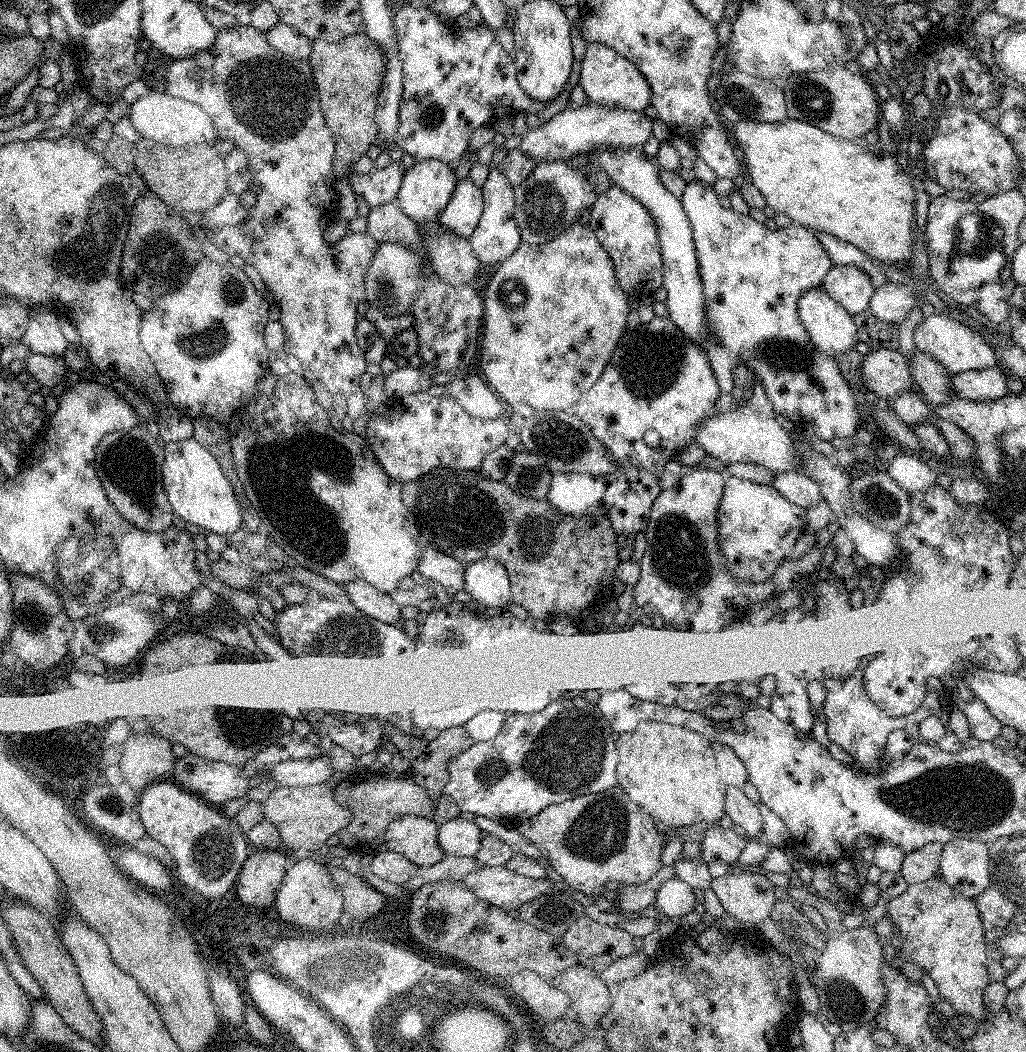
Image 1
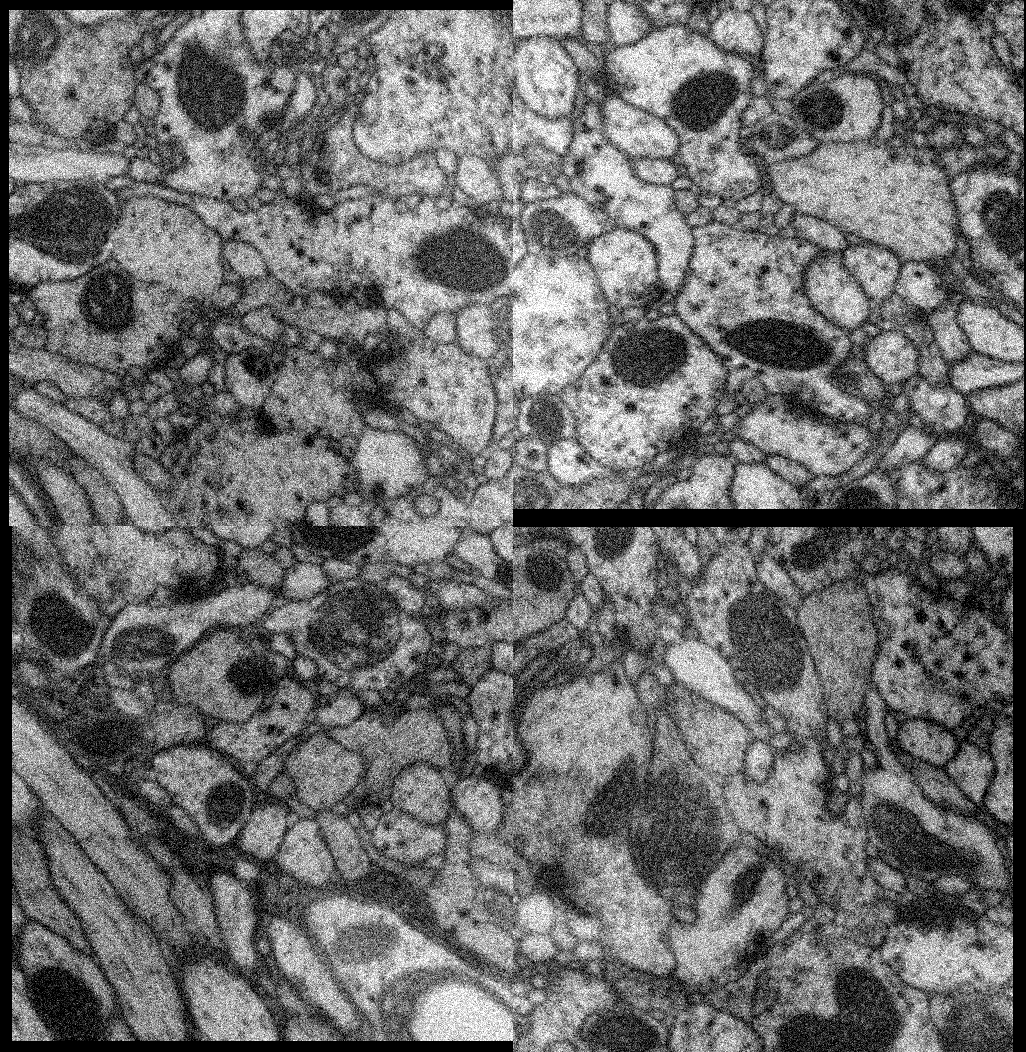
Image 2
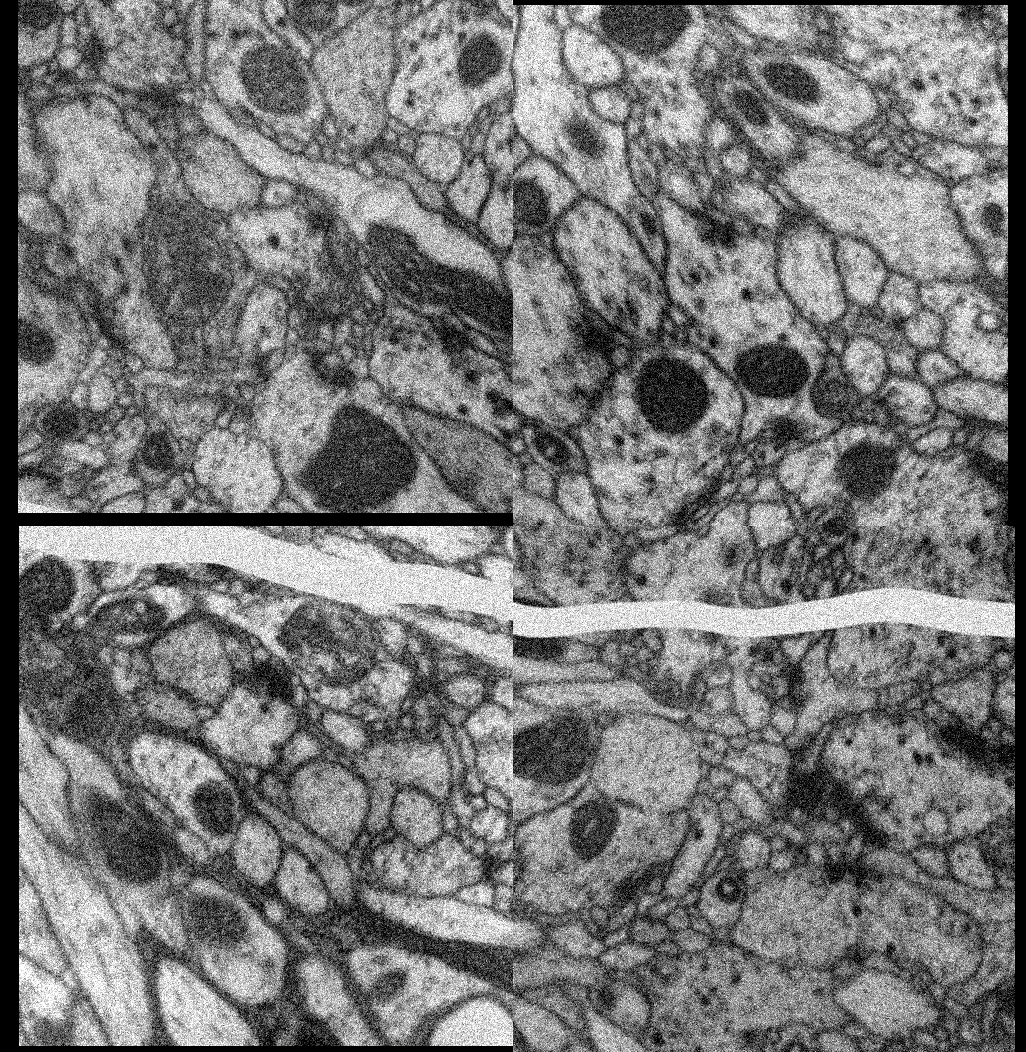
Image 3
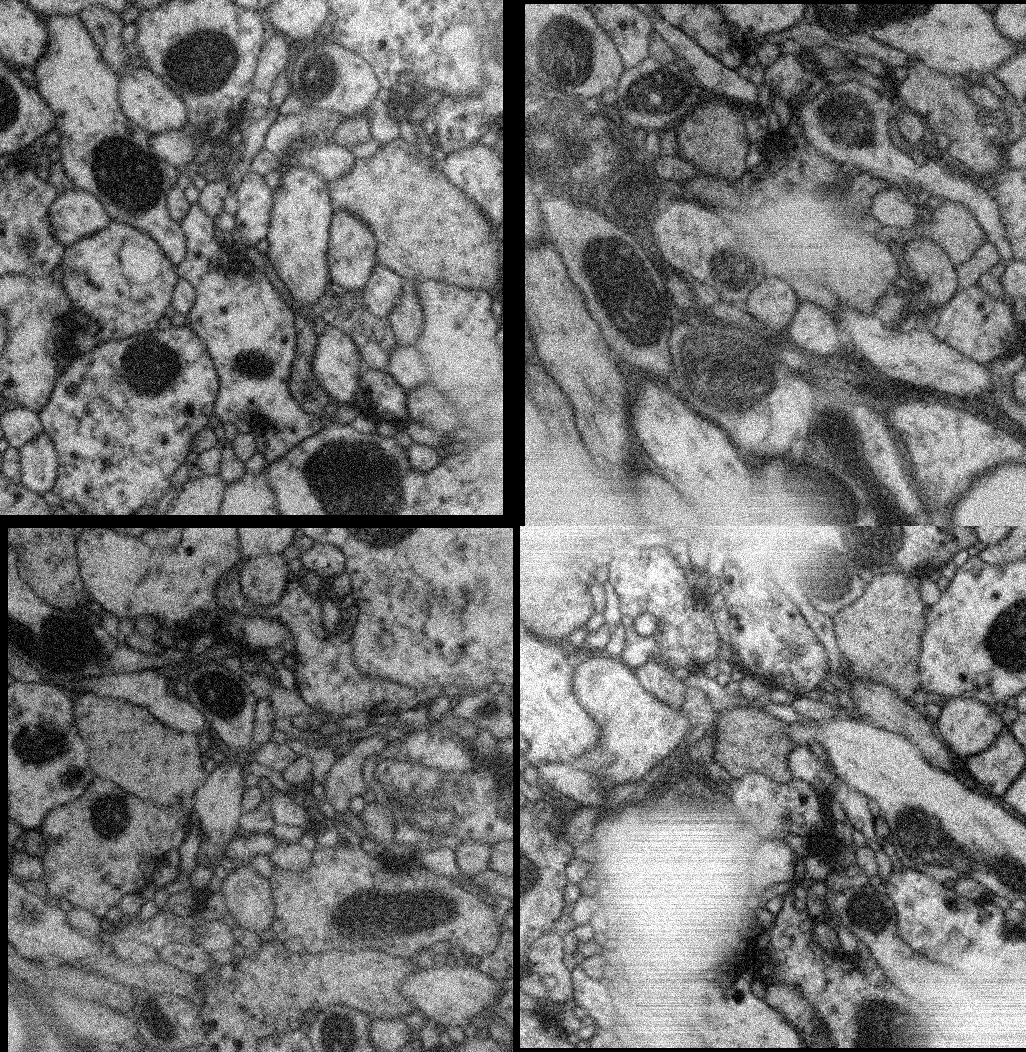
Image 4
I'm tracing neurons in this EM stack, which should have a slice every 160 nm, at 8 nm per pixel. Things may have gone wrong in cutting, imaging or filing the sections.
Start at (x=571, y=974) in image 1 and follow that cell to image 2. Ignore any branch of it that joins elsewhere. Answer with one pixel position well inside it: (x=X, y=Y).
(x=107, y=504)

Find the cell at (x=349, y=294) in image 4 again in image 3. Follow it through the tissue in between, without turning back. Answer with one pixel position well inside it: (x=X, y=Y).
(x=871, y=321)

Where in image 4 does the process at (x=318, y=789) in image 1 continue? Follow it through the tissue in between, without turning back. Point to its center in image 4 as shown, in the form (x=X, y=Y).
(x=860, y=267)

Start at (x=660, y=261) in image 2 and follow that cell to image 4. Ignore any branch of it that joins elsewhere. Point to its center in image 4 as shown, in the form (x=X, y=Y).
(x=103, y=153)

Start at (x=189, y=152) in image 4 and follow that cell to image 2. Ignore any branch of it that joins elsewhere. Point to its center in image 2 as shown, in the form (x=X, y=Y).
(x=662, y=172)

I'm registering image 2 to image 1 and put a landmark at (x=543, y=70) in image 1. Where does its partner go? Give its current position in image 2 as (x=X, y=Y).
(x=547, y=115)

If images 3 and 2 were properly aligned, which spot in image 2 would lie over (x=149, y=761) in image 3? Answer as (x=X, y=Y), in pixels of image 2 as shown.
(x=173, y=767)

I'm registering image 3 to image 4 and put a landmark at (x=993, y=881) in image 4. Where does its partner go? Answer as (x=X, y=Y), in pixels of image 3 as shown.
(x=481, y=320)

